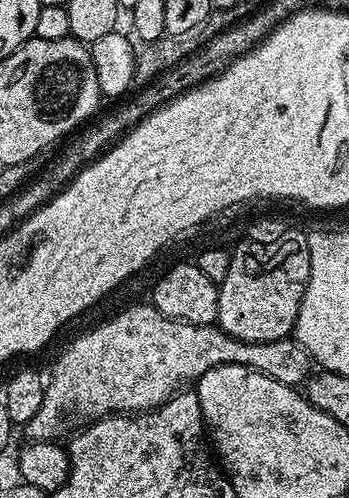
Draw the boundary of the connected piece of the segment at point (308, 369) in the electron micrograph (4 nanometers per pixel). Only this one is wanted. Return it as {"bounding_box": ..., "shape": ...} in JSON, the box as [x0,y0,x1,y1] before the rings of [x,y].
{"bounding_box":[23,302,315,441],"shape":[[[148,302],[137,303],[134,307],[129,307],[126,311],[121,311],[118,315],[110,317],[106,323],[101,323],[98,327],[93,327],[90,331],[85,331],[61,356],[57,359],[57,364],[53,367],[53,372],[47,375],[47,382],[45,385],[45,396],[43,397],[43,405],[39,409],[39,413],[35,413],[35,417],[31,417],[29,423],[24,424],[23,431],[25,431],[25,439],[29,441],[53,441],[61,435],[69,427],[69,422],[72,419],[78,419],[78,424],[85,425],[95,419],[104,419],[106,415],[114,413],[140,413],[142,411],[152,411],[154,407],[163,406],[172,395],[177,394],[182,385],[192,384],[194,381],[200,379],[203,373],[207,373],[207,369],[218,367],[219,365],[227,365],[228,363],[238,363],[244,367],[255,369],[259,373],[267,373],[267,377],[275,377],[275,381],[283,381],[283,385],[288,387],[300,388],[302,384],[308,380],[309,376],[314,374],[315,364],[313,358],[307,353],[307,349],[303,349],[303,345],[298,343],[296,338],[290,337],[287,339],[280,339],[279,341],[267,341],[266,343],[244,343],[235,337],[228,335],[226,331],[222,331],[216,325],[195,325],[194,323],[184,323],[178,319],[167,317],[163,313],[159,313],[159,309],[150,305]]]}

